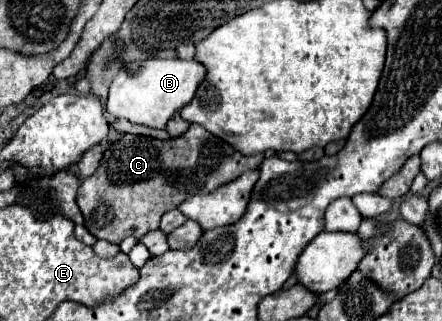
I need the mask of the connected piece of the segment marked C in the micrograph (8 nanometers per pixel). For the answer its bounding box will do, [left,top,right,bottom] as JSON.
[77,124,263,244]

